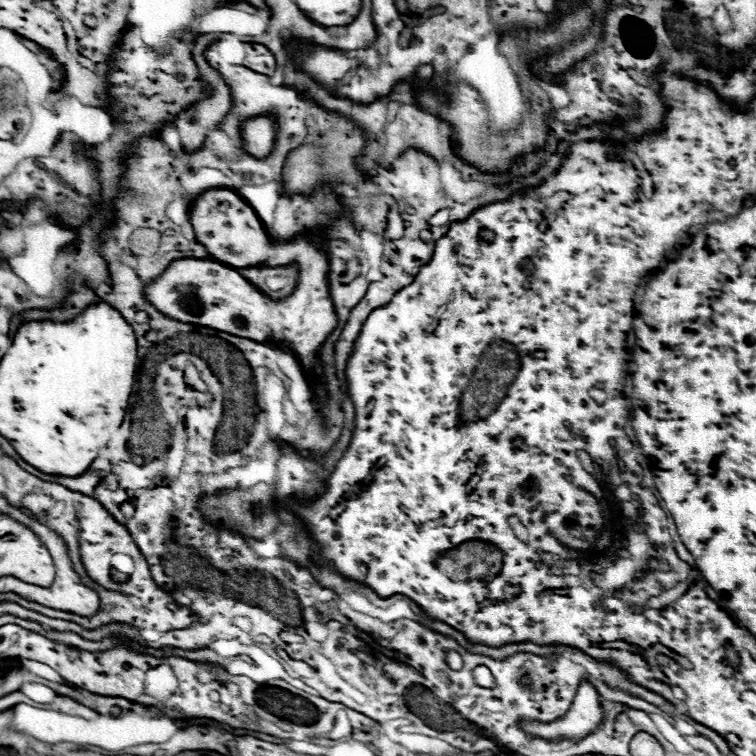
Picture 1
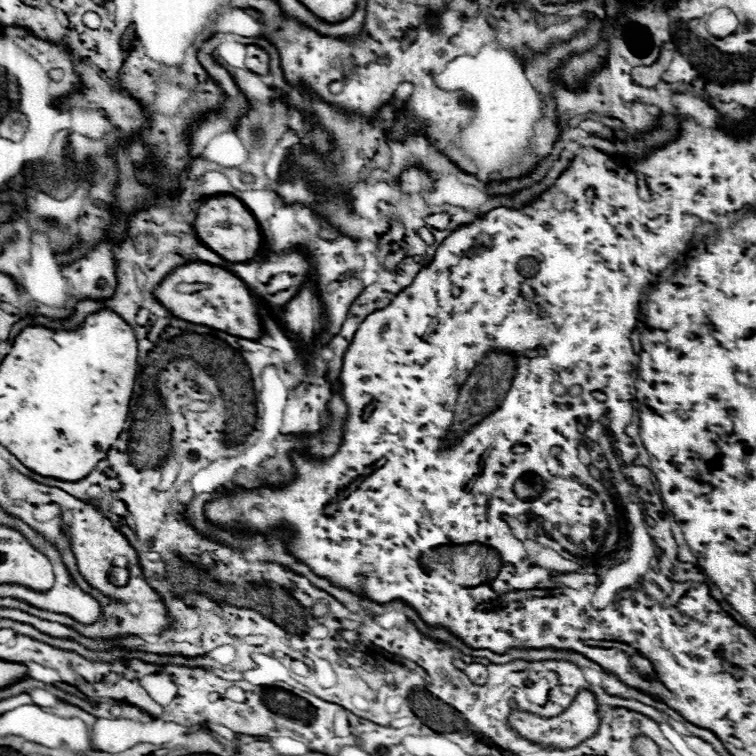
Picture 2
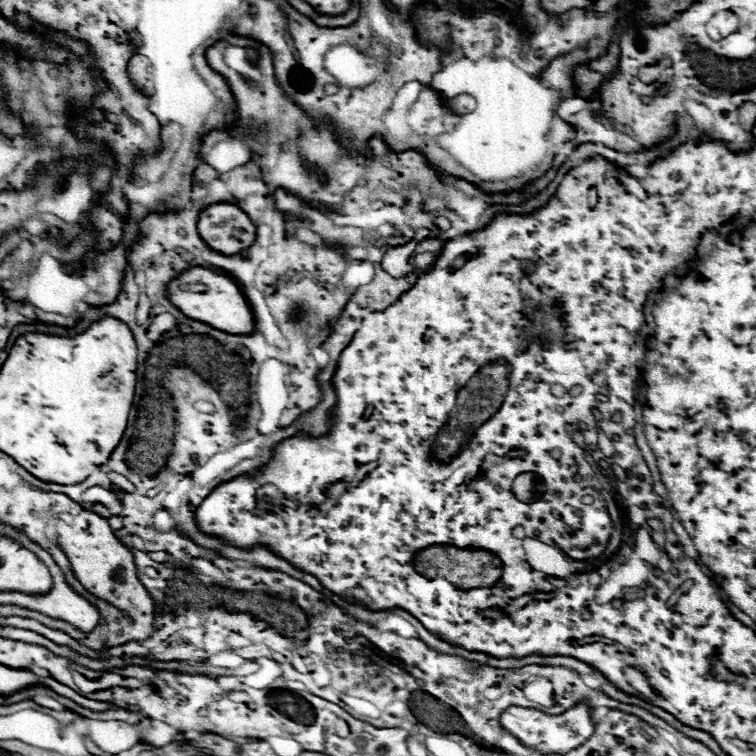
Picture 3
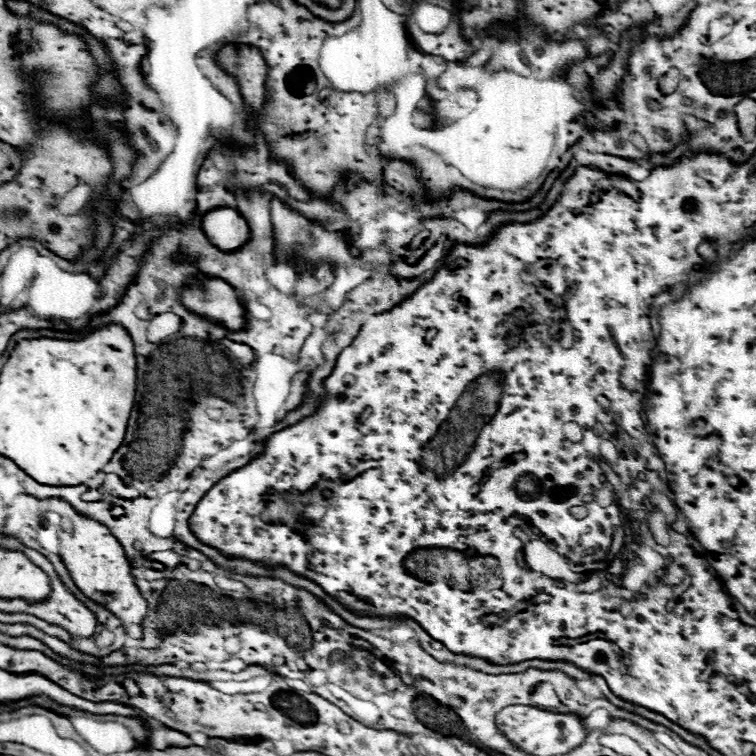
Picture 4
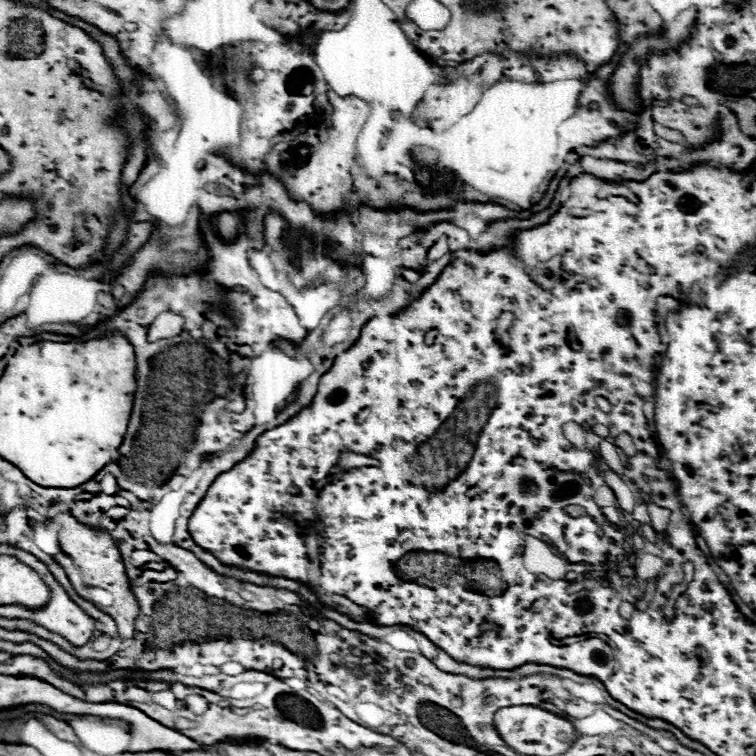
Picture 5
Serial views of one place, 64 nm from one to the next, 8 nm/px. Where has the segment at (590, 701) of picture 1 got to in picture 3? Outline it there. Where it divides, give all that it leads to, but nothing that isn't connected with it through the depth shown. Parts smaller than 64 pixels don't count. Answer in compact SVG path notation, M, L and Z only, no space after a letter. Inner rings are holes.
M580 702L558 716L548 716L548 714L532 710L532 708L512 706L500 716L500 724L508 732L512 732L512 736L516 736L524 746L530 746L542 754L566 754L568 750L578 748L582 742L586 742L594 734L592 710L586 702Z

